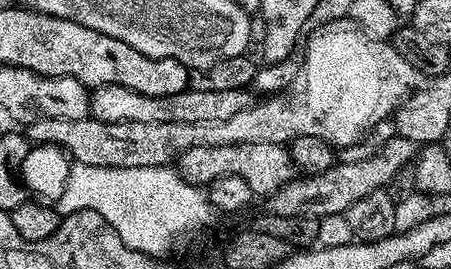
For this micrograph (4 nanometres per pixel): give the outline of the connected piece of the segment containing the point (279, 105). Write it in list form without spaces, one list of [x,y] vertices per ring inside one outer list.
[[[350,17],[329,21],[314,28],[306,36],[301,51],[300,71],[293,81],[281,91],[252,102],[250,107],[241,109],[241,113],[225,121],[117,121],[106,123],[92,117],[86,119],[54,119],[45,117],[26,124],[25,134],[32,144],[55,143],[62,147],[75,163],[97,165],[98,167],[166,167],[174,164],[179,156],[189,149],[205,145],[229,145],[233,143],[252,143],[269,141],[270,143],[290,144],[297,137],[321,137],[330,147],[348,147],[358,143],[383,119],[394,116],[399,104],[413,91],[424,86],[422,71],[413,69],[401,53],[397,53],[394,42],[375,39],[359,23]]]

